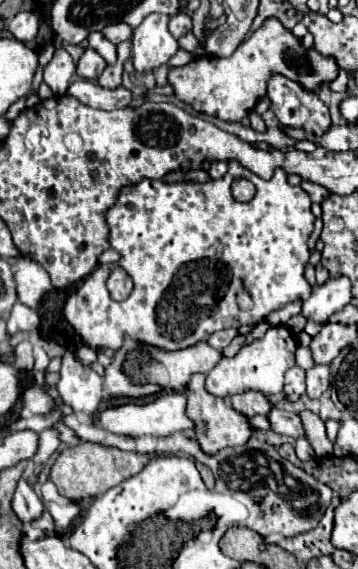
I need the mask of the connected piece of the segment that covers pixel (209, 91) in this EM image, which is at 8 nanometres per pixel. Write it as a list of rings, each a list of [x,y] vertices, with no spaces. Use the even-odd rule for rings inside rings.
[[[268,18],[236,48],[230,58],[204,56],[182,68],[170,68],[168,82],[174,88],[174,96],[190,104],[196,112],[204,112],[226,122],[240,122],[254,110],[256,102],[266,96],[266,82],[272,74],[284,74],[290,80],[304,84],[304,88],[314,90],[316,86],[336,78],[338,64],[330,56],[320,56],[314,48],[304,50],[290,30],[286,30],[276,18]]]

